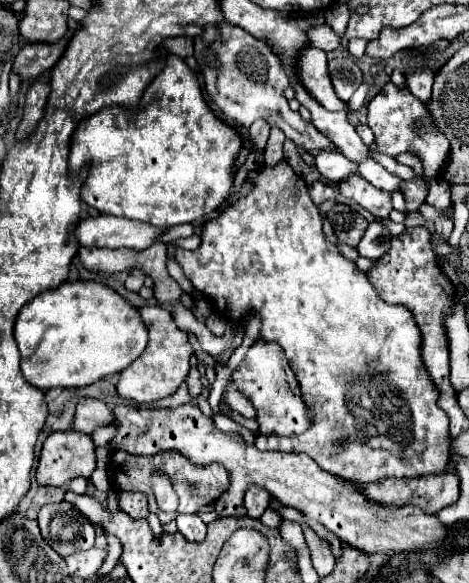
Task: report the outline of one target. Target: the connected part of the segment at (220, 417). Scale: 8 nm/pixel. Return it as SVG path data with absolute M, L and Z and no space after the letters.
M213 411L212 413L212 419L215 423L215 426L217 429L223 432L237 432L241 435L243 435L243 438L247 443L250 445L253 444L253 433L250 432L248 429L243 427L242 425L236 423L232 419L226 417L223 413L216 413Z

